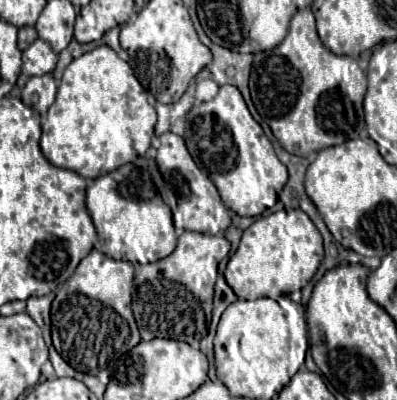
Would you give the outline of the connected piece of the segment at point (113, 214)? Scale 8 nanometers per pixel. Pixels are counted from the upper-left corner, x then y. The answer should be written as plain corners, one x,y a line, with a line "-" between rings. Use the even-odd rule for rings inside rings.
128,163
108,175
102,175
90,181
86,195
86,207
98,231
104,255
130,263
150,263
164,259
174,251
176,233
172,213
158,195
146,165

